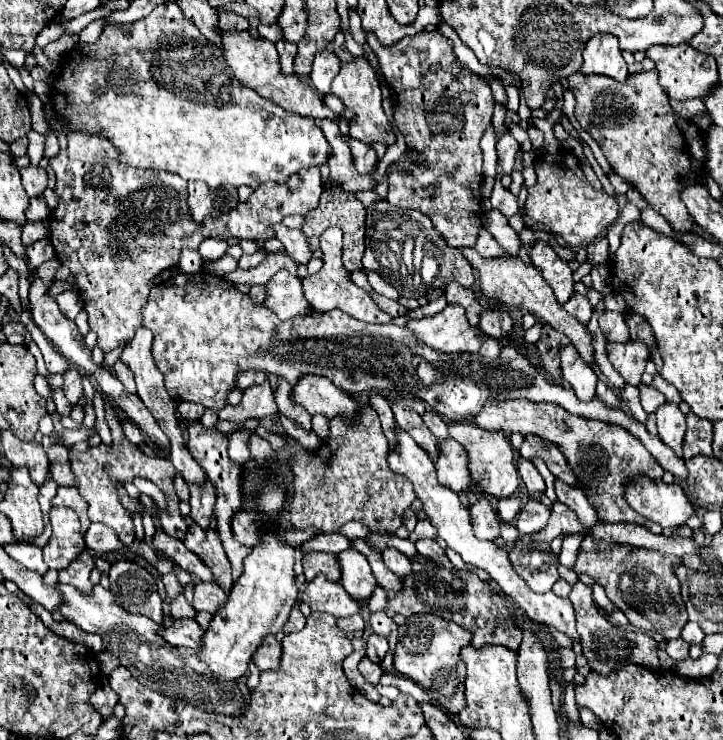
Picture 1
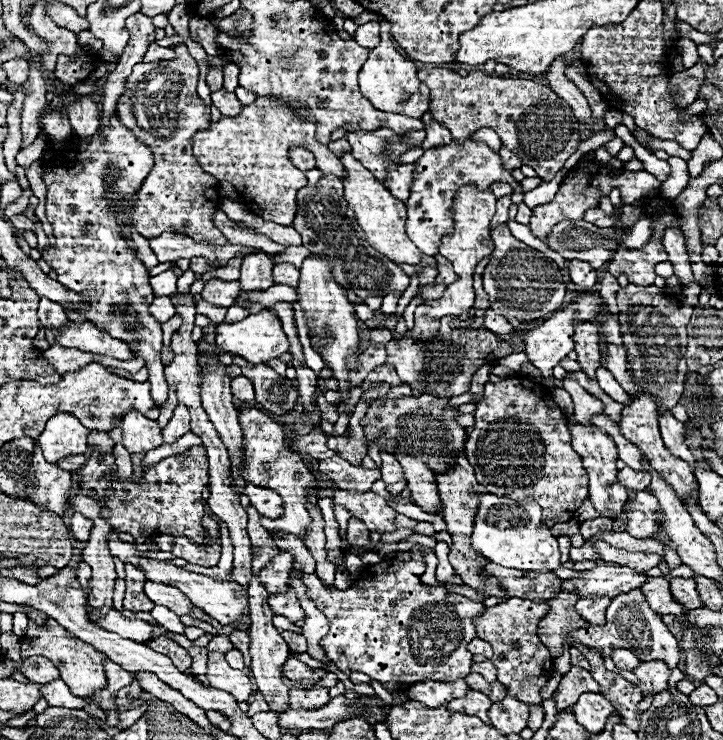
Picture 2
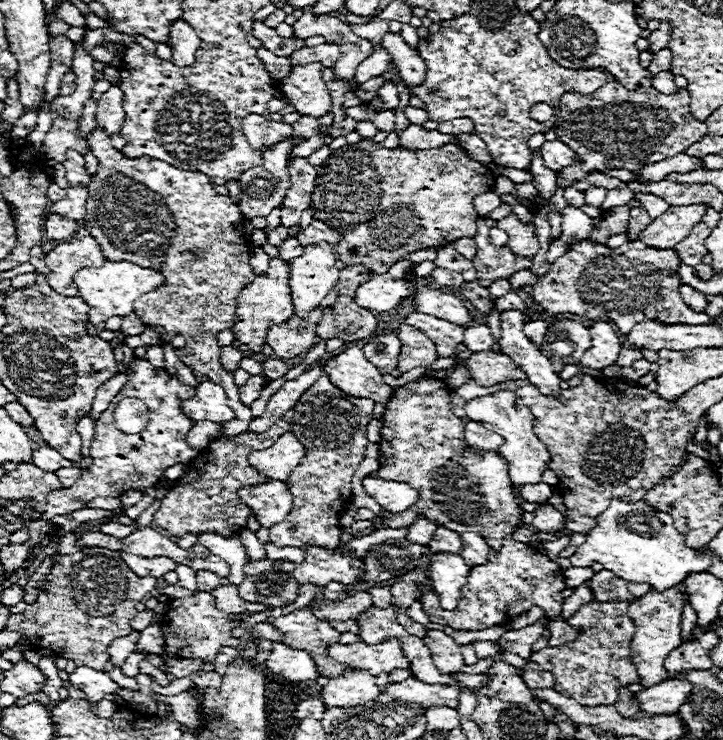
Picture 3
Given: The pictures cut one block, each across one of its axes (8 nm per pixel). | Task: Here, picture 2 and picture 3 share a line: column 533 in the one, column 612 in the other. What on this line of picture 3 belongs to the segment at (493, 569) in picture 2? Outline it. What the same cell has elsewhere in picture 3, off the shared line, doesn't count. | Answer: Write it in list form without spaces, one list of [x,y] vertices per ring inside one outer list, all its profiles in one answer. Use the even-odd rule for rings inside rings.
[[[604,570],[596,572],[586,584],[592,588],[594,600],[626,600],[626,602],[630,602],[650,590],[648,584],[628,582],[628,580],[622,580],[620,576],[616,576],[614,572],[604,572]]]

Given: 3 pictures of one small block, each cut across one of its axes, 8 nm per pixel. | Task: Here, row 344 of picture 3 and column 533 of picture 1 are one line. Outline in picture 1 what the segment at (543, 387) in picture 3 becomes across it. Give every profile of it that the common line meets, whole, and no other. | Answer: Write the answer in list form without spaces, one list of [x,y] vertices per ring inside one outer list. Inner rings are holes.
[[[528,500],[522,512],[518,514],[516,528],[520,536],[532,536],[532,534],[538,534],[548,524],[548,518],[550,518],[550,510],[544,504],[536,500]]]

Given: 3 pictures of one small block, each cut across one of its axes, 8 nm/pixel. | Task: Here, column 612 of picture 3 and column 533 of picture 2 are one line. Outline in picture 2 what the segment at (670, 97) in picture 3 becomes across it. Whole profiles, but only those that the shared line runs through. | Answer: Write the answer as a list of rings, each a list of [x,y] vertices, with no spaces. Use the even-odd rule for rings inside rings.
[[[422,68],[418,72],[418,80],[430,88],[430,112],[436,120],[442,120],[446,128],[452,132],[454,140],[464,140],[468,134],[480,128],[492,128],[502,140],[502,146],[512,150],[522,164],[532,166],[542,180],[552,180],[556,172],[564,166],[564,162],[576,152],[578,148],[578,120],[574,118],[572,108],[548,86],[536,84],[532,80],[522,78],[508,78],[508,76],[490,76],[484,70],[474,70],[468,76],[460,76],[448,68]]]

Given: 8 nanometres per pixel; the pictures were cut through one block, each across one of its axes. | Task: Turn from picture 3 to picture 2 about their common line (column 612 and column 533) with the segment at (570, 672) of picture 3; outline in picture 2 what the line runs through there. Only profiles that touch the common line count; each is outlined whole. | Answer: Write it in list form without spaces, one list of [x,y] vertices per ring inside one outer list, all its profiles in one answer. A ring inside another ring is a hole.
[[[508,598],[502,604],[496,604],[492,608],[486,608],[484,614],[474,618],[476,636],[490,642],[494,648],[494,664],[496,664],[496,676],[498,682],[508,686],[508,696],[514,696],[516,700],[522,700],[526,704],[540,704],[540,688],[546,684],[546,680],[552,676],[552,656],[548,648],[540,641],[537,631],[538,622],[542,616],[548,614],[546,602],[530,602],[522,598]]]

